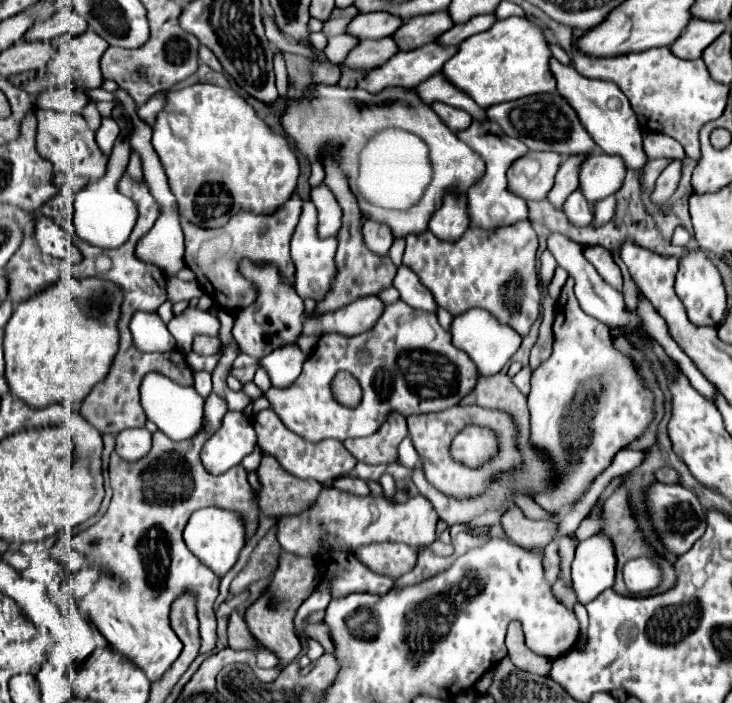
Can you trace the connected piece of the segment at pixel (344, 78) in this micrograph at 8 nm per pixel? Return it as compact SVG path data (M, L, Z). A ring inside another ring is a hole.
M342 68L342 76L338 80L338 86L342 88L356 88L358 80L362 80L362 76L366 76L368 70L350 70L350 68Z

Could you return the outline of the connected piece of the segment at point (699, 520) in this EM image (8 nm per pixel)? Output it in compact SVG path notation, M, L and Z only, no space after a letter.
M654 482L648 492L648 504L650 504L652 522L662 538L662 542L666 544L666 548L670 548L676 554L688 552L706 530L706 512L702 510L696 494L684 486L678 486L678 484L670 486L670 484Z

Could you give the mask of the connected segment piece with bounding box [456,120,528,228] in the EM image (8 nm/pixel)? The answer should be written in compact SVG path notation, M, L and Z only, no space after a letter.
M472 120L472 124L466 128L466 130L458 130L456 136L460 136L460 140L476 150L484 164L486 164L486 172L484 176L472 184L468 188L468 206L470 206L470 216L472 216L472 226L482 226L482 228L492 228L496 226L492 220L490 220L490 206L492 204L500 204L504 208L504 218L502 218L502 224L514 224L514 222L520 222L520 220L526 220L528 218L528 212L526 212L526 200L522 200L520 196L508 192L508 182L506 182L506 170L510 168L510 164L514 160L518 160L520 156L524 156L528 152L526 144L522 144L518 138L512 138L512 136L506 136L502 132L502 128L492 122L492 120L486 120L486 122L476 122Z

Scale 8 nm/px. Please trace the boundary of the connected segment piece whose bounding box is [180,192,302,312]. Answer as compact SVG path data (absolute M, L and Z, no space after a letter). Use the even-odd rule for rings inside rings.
M294 192L286 204L282 204L276 212L272 214L252 214L252 212L238 212L232 216L226 226L222 228L200 228L196 224L190 224L184 216L182 220L182 230L186 236L186 254L184 262L186 266L196 274L196 280L200 282L202 290L214 298L216 306L222 310L238 310L246 308L256 300L256 288L238 272L238 262L248 258L253 263L274 264L282 278L288 280L288 284L294 284L294 262L290 258L290 238L292 232L298 224L302 212L302 200Z

